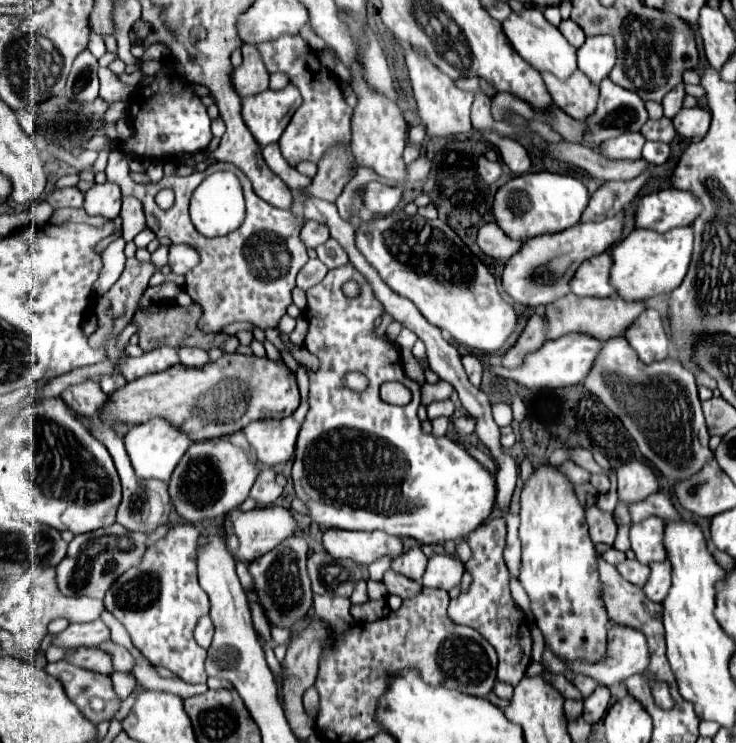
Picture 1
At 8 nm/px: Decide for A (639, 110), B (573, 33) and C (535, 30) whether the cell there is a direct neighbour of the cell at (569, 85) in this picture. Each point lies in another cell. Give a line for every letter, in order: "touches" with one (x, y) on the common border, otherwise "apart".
A: touches (596, 103)
B: apart
C: touches (556, 75)

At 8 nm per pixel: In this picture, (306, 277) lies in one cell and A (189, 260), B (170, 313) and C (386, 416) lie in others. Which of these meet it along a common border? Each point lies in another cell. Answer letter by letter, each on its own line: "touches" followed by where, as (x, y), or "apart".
A: apart
B: apart
C: touches (317, 282)

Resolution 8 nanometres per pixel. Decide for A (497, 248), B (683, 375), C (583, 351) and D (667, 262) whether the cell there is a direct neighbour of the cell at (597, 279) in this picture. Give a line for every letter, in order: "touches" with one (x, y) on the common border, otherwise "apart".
A: apart
B: apart
C: apart
D: touches (609, 273)

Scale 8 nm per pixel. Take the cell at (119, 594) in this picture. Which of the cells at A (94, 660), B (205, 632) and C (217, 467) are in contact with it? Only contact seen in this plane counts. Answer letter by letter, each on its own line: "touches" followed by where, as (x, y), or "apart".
A: apart
B: touches (193, 633)
C: touches (189, 522)

